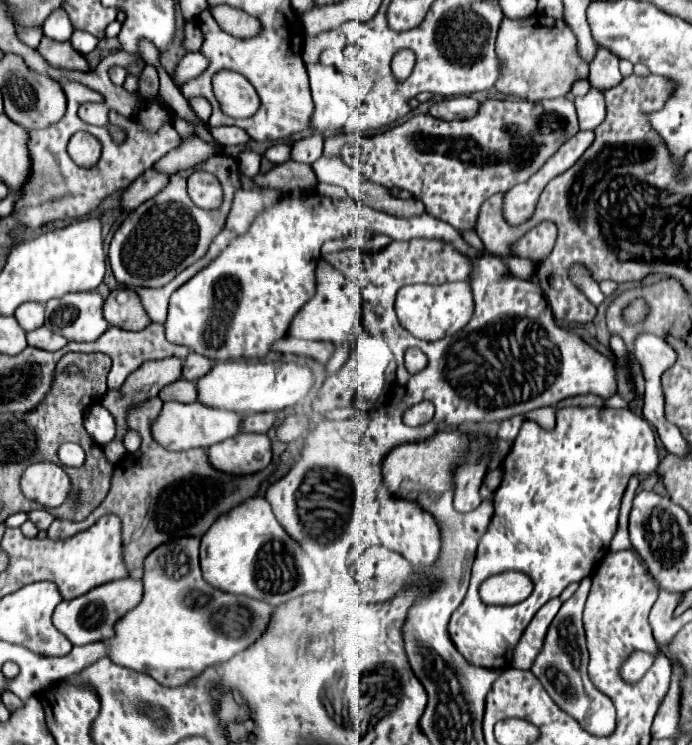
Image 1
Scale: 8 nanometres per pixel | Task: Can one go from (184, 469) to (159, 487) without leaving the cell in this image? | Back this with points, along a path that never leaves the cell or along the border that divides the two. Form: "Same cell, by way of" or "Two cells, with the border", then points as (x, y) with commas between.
Same cell, by way of (168, 473)

